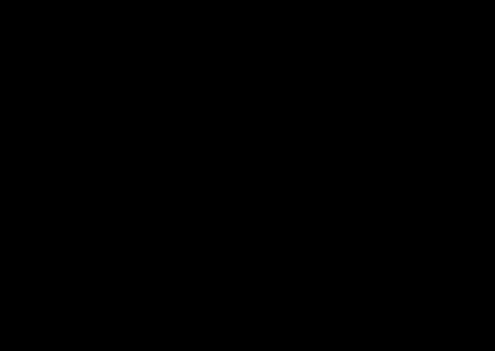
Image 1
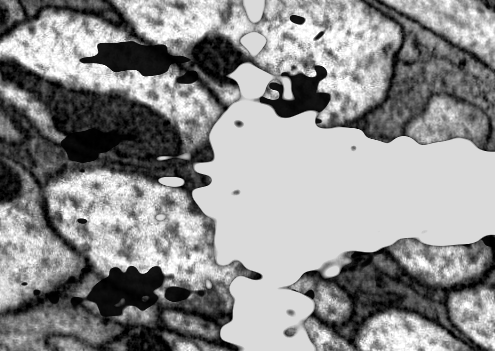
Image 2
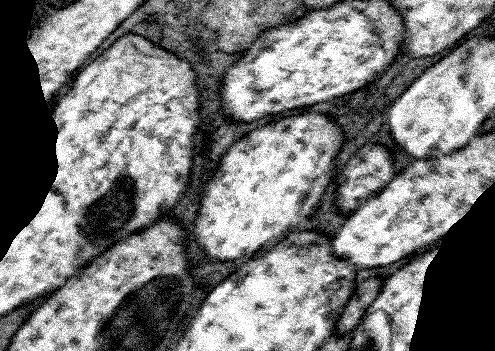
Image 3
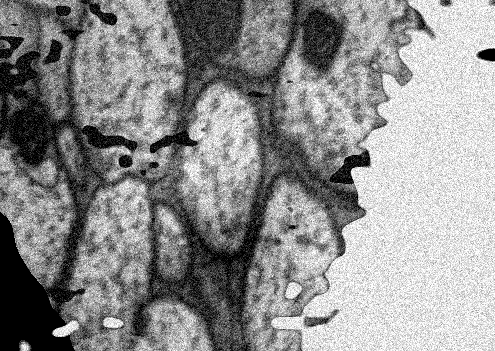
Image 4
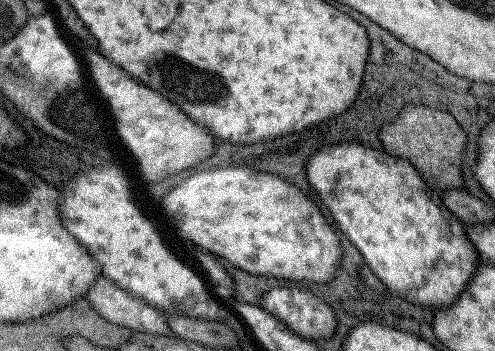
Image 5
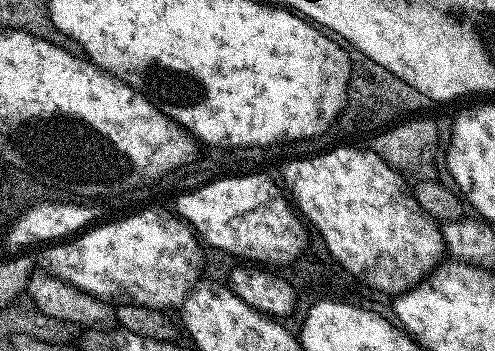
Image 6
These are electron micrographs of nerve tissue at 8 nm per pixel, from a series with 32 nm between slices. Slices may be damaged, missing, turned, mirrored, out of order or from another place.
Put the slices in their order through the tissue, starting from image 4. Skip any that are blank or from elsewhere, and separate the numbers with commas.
4, 2, 3, 5, 6

